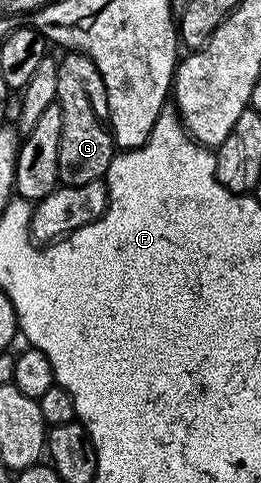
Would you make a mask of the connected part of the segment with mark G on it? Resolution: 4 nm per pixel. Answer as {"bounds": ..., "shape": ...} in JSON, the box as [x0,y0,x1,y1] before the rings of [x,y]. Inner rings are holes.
{"bounds":[55,52,115,187],"shape":[[[66,52],[58,60],[59,91],[55,104],[63,111],[63,131],[59,139],[59,175],[62,185],[79,187],[82,183],[100,181],[108,174],[115,156],[113,128],[109,125],[107,87],[99,67],[87,55]]]}

